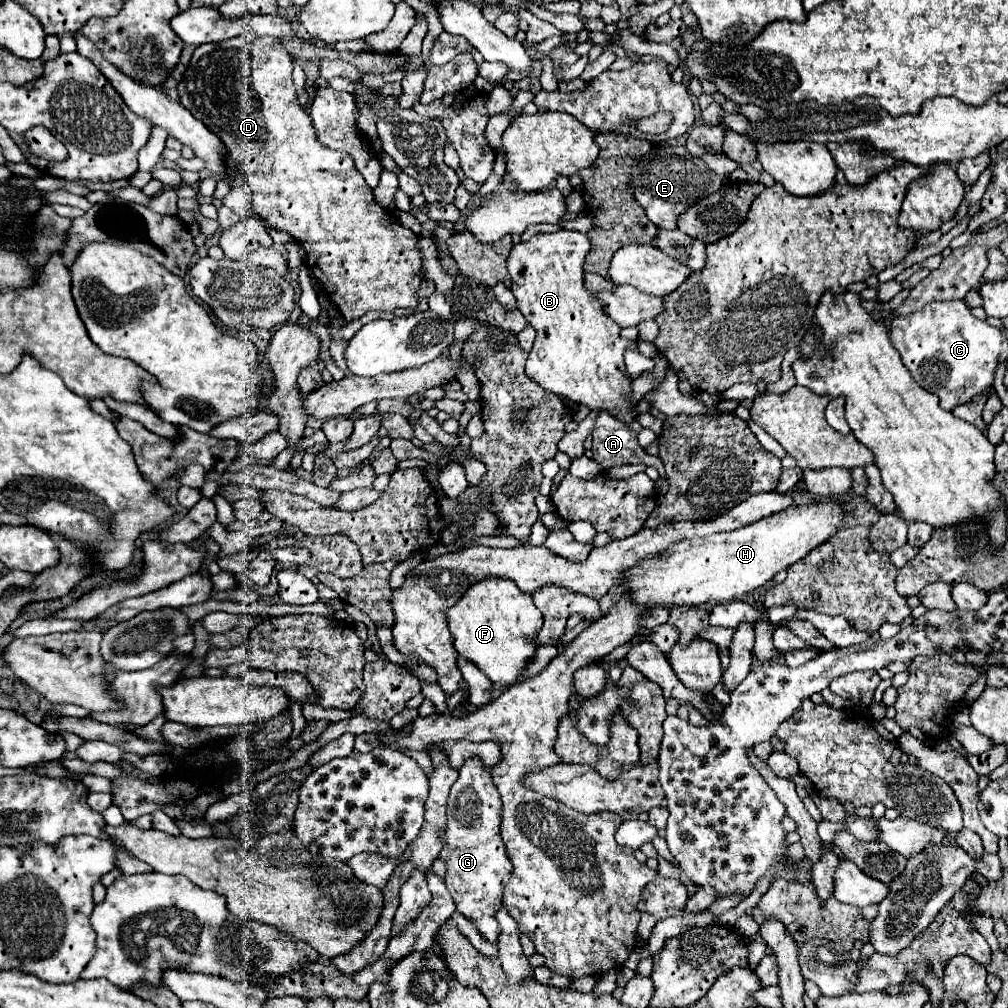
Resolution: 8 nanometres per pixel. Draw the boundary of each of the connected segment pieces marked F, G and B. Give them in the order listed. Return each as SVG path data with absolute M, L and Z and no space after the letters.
M485 579L467 589L459 603L447 609L447 615L457 653L475 663L493 683L503 687L515 685L527 661L535 657L535 635L543 625L543 617L531 595L519 591L511 579Z
M467 759L459 769L459 779L453 783L447 801L447 829L443 831L445 847L439 859L445 861L445 885L457 905L457 911L467 917L481 937L489 943L497 943L499 925L495 921L495 909L501 905L503 887L511 875L511 861L505 853L505 845L499 835L501 825L501 799L493 789L491 773L479 759Z
M559 229L557 233L539 233L527 243L513 245L507 267L511 273L511 291L517 299L517 309L527 317L527 321L537 331L537 339L527 359L527 377L537 381L545 391L559 397L567 397L579 405L589 407L591 411L607 411L621 423L631 423L637 419L633 409L637 401L631 397L633 379L625 371L623 353L627 347L635 345L633 341L623 341L619 335L619 325L615 325L601 309L601 303L583 287L583 261L591 249L587 235L577 231Z

